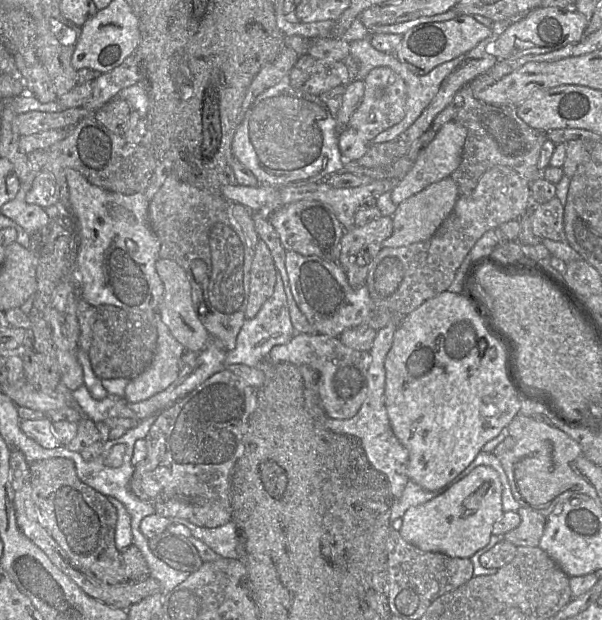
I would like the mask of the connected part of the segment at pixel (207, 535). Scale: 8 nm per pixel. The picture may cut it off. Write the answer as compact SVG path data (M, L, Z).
M170 518L172 523L188 527L193 537L199 539L222 558L238 558L236 525L230 520L215 528L197 526L184 518Z

